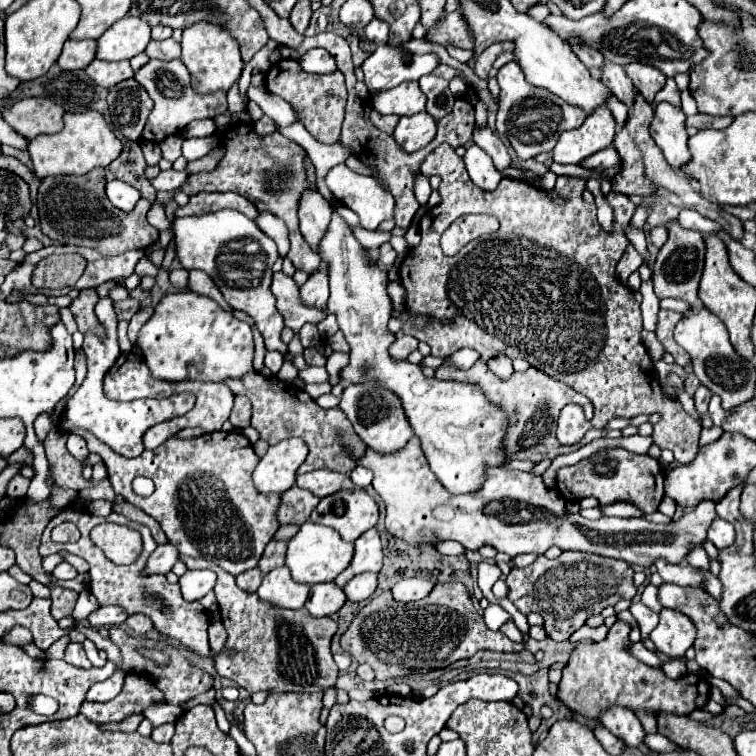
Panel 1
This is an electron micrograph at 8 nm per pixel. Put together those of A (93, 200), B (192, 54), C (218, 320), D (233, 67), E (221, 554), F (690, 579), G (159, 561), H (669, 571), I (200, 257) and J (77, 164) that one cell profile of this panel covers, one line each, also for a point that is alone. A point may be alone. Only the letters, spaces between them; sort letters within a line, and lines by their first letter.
A
B D
C
E
F H
G
I
J

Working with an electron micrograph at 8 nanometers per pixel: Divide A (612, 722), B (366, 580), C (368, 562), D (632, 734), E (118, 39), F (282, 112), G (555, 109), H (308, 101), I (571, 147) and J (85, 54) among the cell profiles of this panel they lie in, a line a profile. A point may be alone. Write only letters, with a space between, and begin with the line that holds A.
A D
B
C
E
F
G
H
I
J

